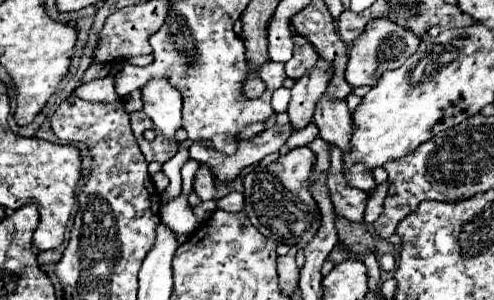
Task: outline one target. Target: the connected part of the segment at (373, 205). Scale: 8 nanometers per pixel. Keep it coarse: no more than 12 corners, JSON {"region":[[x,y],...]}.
{"region":[[382,183],[366,205],[364,223],[374,223],[382,211],[388,185]]}

